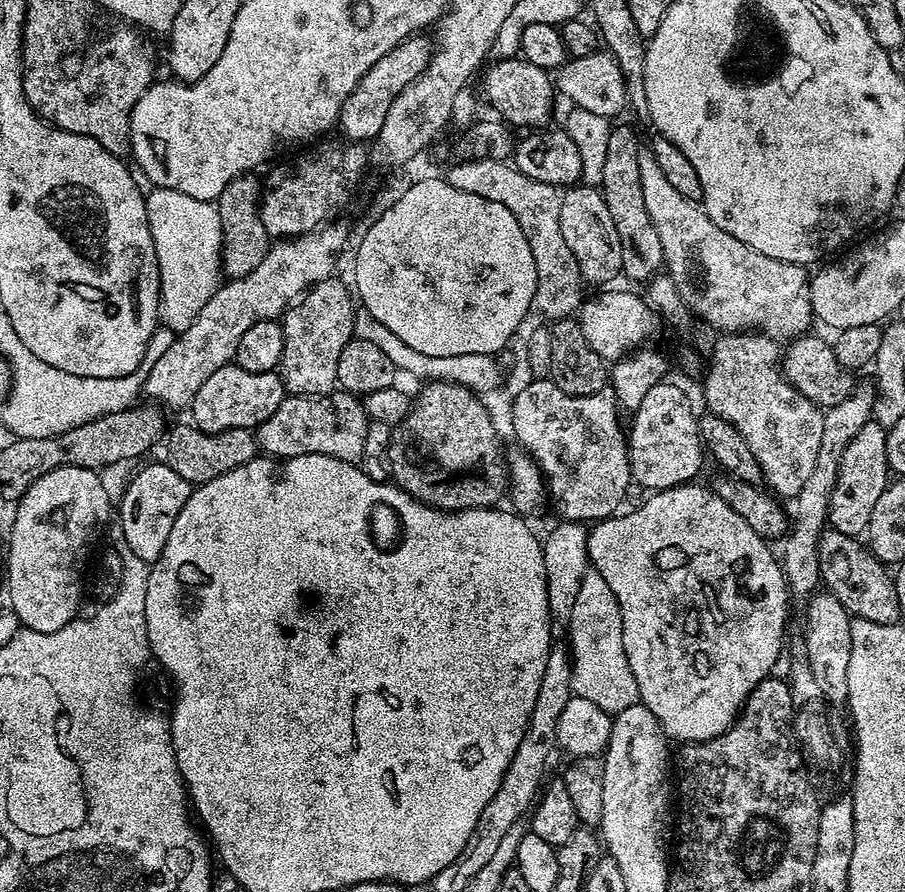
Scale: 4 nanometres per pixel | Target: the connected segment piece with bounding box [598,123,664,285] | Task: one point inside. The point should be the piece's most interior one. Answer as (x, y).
(642, 258)

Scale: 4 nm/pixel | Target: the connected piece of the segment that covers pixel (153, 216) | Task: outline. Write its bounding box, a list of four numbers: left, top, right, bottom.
[145,187,222,334]

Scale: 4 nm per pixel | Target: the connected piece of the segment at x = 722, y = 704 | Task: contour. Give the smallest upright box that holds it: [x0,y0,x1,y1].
[588,482,790,742]

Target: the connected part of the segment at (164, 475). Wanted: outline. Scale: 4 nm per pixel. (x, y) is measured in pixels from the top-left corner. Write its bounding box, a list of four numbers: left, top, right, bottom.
[118,462,194,562]

